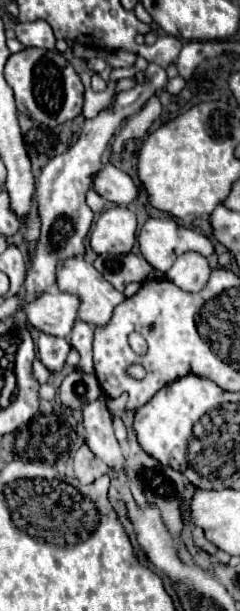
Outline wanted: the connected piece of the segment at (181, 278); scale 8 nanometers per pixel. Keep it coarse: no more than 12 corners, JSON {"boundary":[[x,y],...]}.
{"boundary":[[193,251],[177,257],[167,279],[189,293],[207,285],[211,267]]}

